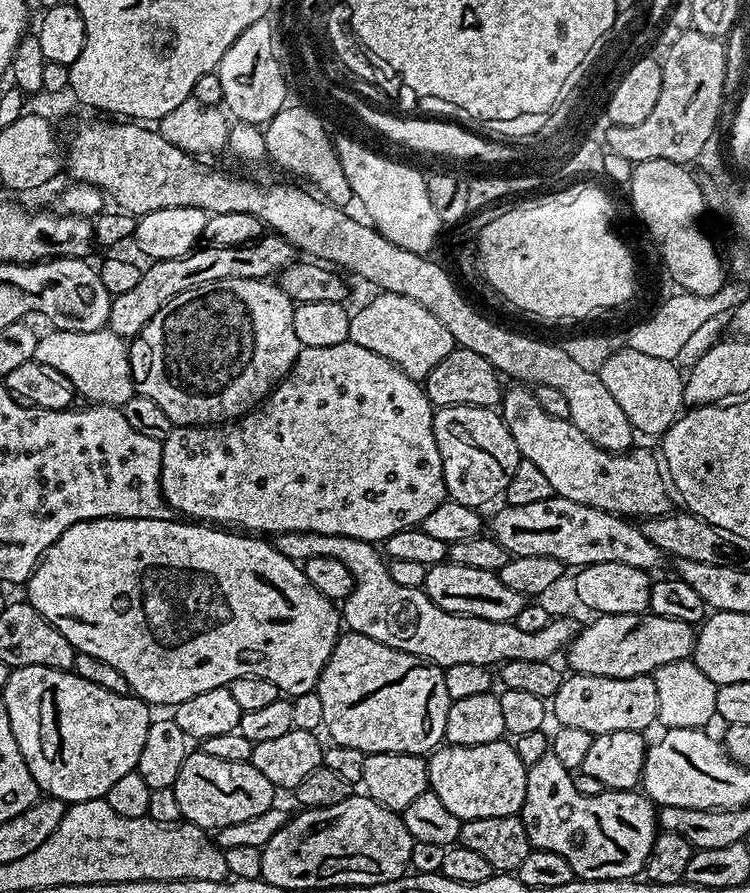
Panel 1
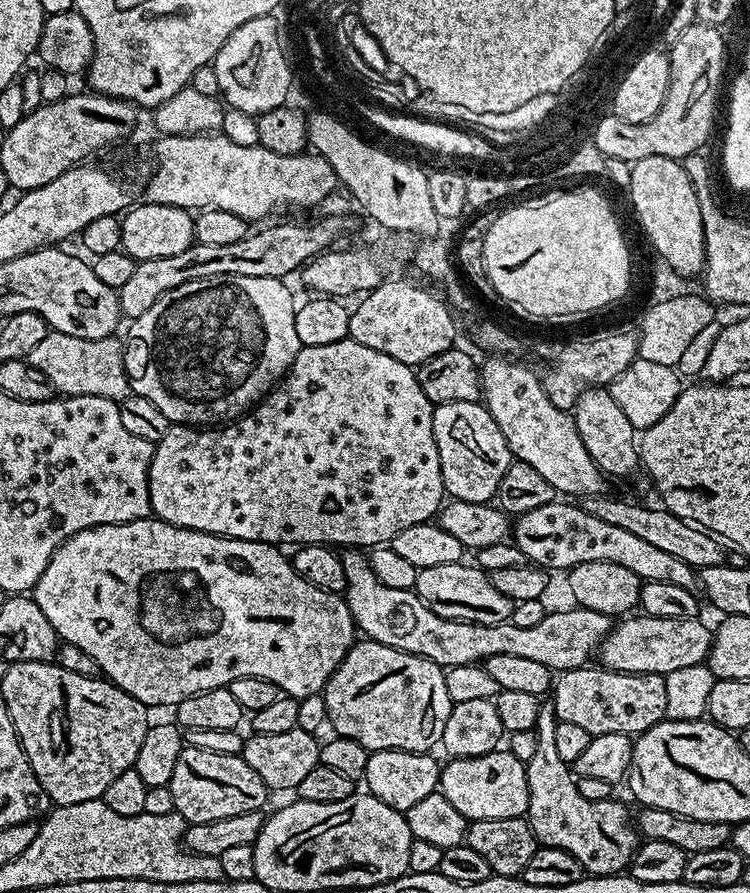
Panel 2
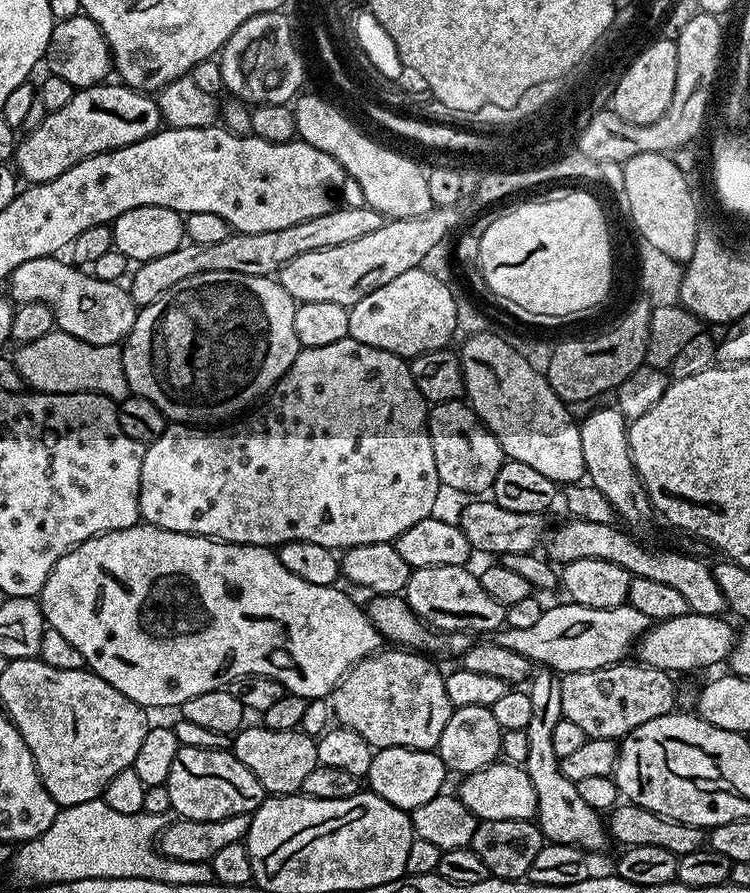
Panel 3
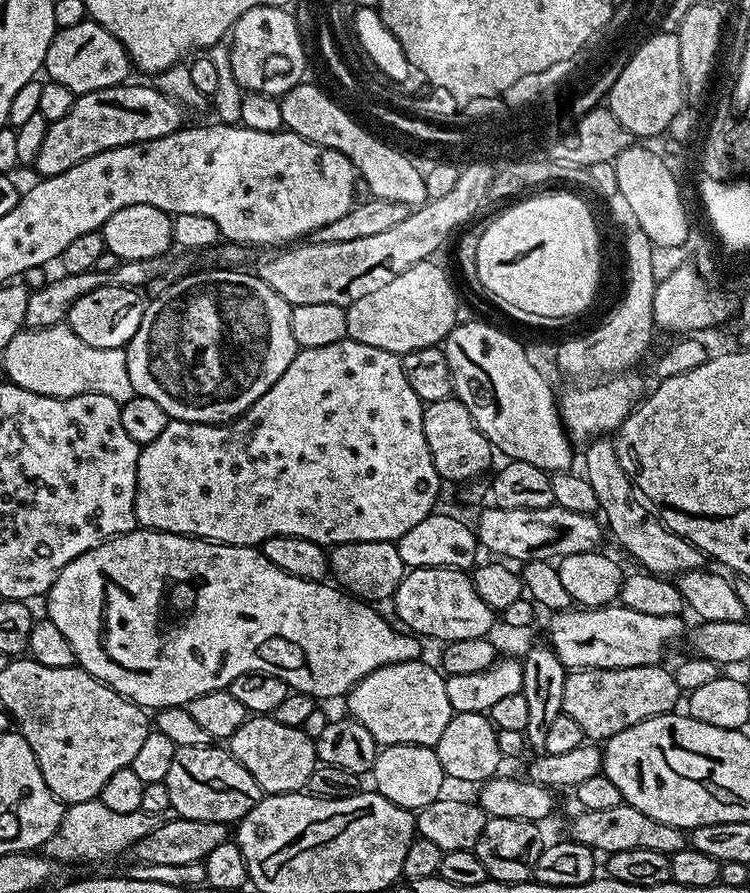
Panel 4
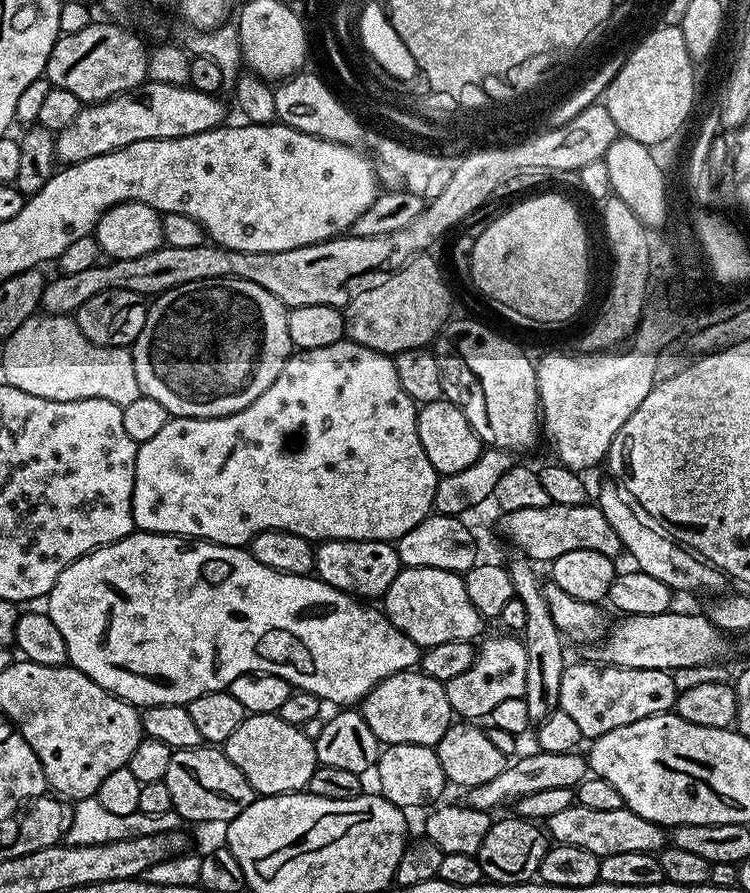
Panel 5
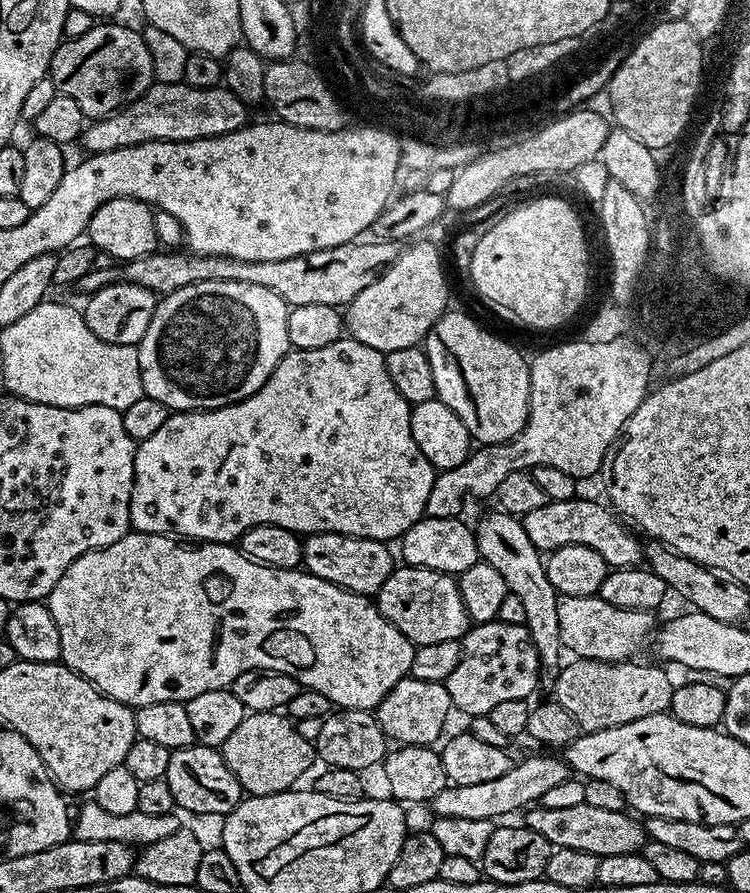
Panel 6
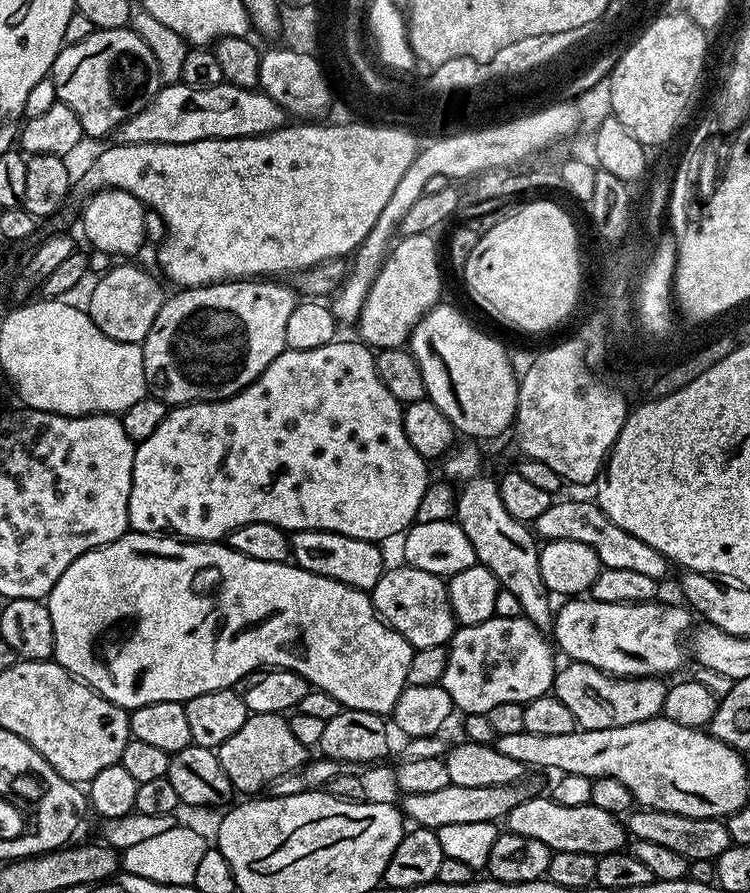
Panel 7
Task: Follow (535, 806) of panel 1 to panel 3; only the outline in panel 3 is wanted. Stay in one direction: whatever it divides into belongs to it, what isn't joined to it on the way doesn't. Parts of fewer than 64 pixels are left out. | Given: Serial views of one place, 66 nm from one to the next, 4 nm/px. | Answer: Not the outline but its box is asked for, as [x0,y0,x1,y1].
[522,667,610,854]

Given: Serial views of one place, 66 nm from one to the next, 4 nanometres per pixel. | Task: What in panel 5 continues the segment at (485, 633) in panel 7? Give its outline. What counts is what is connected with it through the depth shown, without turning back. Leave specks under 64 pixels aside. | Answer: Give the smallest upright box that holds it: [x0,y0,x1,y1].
[444,634,526,722]

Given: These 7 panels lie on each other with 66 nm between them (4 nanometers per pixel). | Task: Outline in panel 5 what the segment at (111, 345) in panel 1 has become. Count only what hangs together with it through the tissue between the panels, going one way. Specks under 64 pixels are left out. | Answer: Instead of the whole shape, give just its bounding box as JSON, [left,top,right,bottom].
[3,316,141,405]

